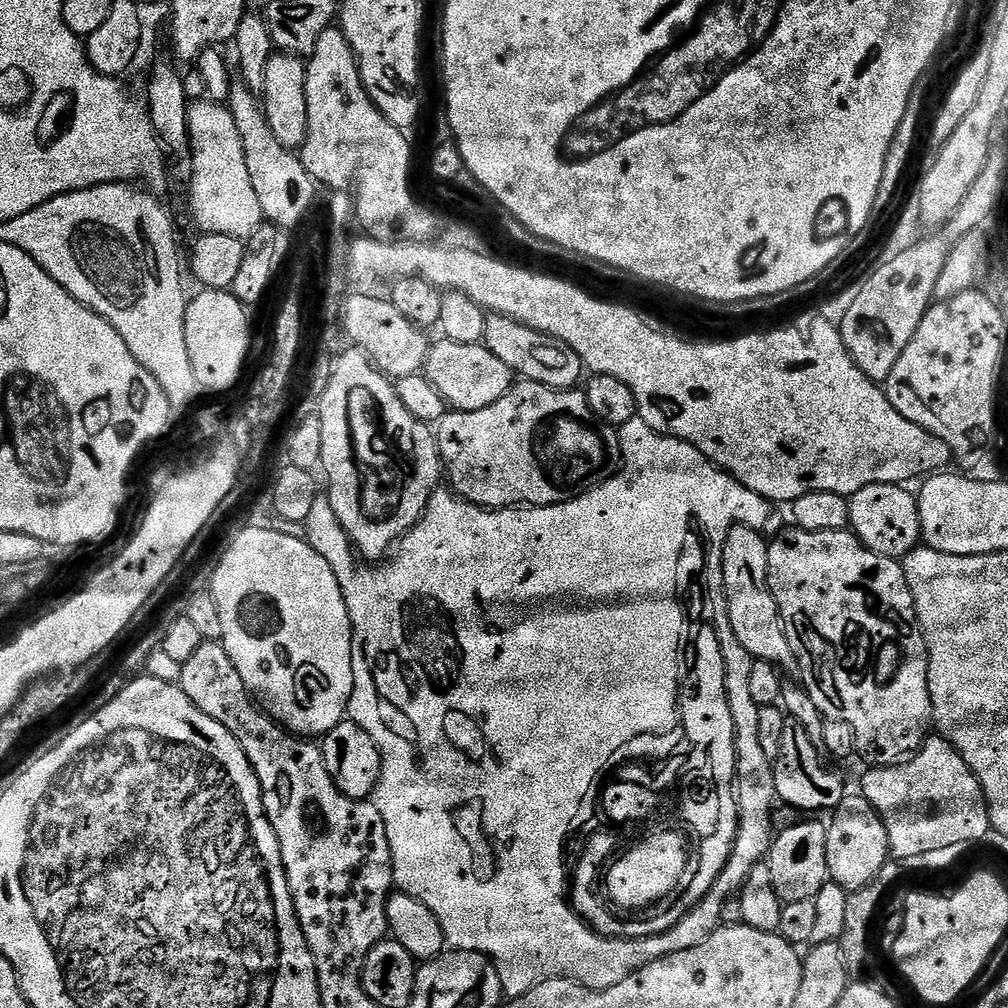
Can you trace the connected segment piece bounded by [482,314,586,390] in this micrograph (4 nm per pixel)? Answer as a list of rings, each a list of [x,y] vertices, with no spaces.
[[[489,315],[485,322],[482,342],[501,362],[506,362],[506,366],[510,366],[510,370],[517,377],[533,380],[542,386],[550,386],[557,390],[572,390],[581,383],[586,372],[578,354],[574,354],[574,350],[570,350],[566,342],[547,336],[546,333],[534,330],[514,318]]]

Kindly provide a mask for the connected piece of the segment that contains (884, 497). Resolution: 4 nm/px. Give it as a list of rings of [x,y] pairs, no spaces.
[[[875,484],[858,490],[850,497],[850,528],[874,554],[902,558],[921,543],[918,499],[898,484]]]

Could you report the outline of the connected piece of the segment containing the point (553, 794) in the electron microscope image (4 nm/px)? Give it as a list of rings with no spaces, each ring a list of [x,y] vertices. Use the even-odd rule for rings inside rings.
[[[642,419],[621,424],[618,431],[622,463],[616,475],[603,484],[597,484],[588,492],[567,500],[563,506],[550,508],[482,508],[479,504],[463,500],[451,490],[438,490],[430,498],[424,517],[398,541],[394,551],[383,562],[365,562],[357,555],[346,530],[338,522],[327,495],[317,495],[314,507],[310,510],[310,518],[306,518],[302,525],[308,545],[318,554],[322,554],[326,562],[330,562],[330,570],[334,570],[334,578],[338,578],[342,598],[346,598],[346,610],[352,623],[354,666],[354,690],[348,703],[347,719],[362,726],[362,730],[366,730],[366,734],[374,738],[380,757],[384,760],[384,768],[380,771],[380,781],[374,793],[374,803],[382,814],[382,822],[386,822],[386,838],[392,851],[393,885],[406,895],[418,898],[422,906],[430,906],[434,918],[438,918],[438,926],[442,926],[444,942],[449,949],[487,956],[499,968],[504,995],[508,998],[526,994],[534,990],[534,986],[547,980],[574,980],[577,984],[584,984],[587,988],[601,992],[610,986],[618,986],[618,982],[630,978],[630,974],[642,970],[642,966],[650,962],[706,942],[712,931],[721,927],[724,900],[731,897],[738,888],[738,884],[732,880],[720,880],[716,884],[716,879],[723,874],[724,868],[730,878],[735,875],[740,876],[739,878],[745,877],[756,863],[767,857],[774,839],[772,811],[778,804],[776,769],[773,761],[768,760],[762,752],[762,741],[758,738],[760,707],[758,702],[754,702],[750,691],[750,670],[754,670],[754,660],[742,646],[742,642],[738,642],[734,626],[730,626],[730,610],[726,602],[726,586],[722,574],[722,550],[733,524],[764,526],[760,524],[771,518],[773,505],[766,498],[742,486],[742,482],[738,482],[729,472],[710,463],[694,446],[684,440],[656,432],[646,426]],[[692,516],[696,516],[696,524],[700,527],[704,540],[700,537],[699,530],[692,525]],[[703,572],[704,580],[708,583],[708,600],[712,603],[712,620],[716,623],[716,631],[710,626],[700,629],[698,625],[692,624],[691,614],[684,609],[684,588],[680,583],[683,580],[696,580]],[[690,730],[714,734],[712,757],[716,763],[716,780],[720,780],[720,793],[714,800],[724,811],[724,817],[720,819],[720,836],[706,842],[699,849],[700,862],[696,864],[698,882],[692,884],[688,894],[688,913],[674,925],[671,932],[663,932],[650,938],[622,940],[598,934],[572,909],[570,868],[569,865],[568,868],[564,865],[564,843],[572,832],[572,824],[580,822],[580,804],[584,804],[584,800],[592,796],[592,788],[599,788],[596,785],[596,776],[600,776],[600,768],[604,768],[604,764],[609,762],[608,756],[612,756],[612,752],[616,752],[616,748],[624,744],[624,760],[618,762],[616,768],[619,772],[626,772],[632,764],[634,770],[636,756],[638,772],[632,774],[636,774],[638,778],[634,780],[634,784],[624,782],[616,784],[614,788],[610,787],[610,790],[602,790],[602,814],[612,814],[612,819],[620,818],[630,826],[630,818],[636,816],[634,802],[638,800],[638,796],[654,796],[654,814],[657,818],[672,815],[676,820],[682,819],[690,812],[690,806],[694,805],[692,788],[680,772],[684,756],[668,756],[664,764],[656,765],[652,765],[651,760],[662,759],[667,748],[683,745],[685,733]]]

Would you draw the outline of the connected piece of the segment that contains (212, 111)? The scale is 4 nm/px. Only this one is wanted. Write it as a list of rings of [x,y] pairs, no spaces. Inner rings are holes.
[[[205,98],[188,109],[192,189],[188,192],[188,208],[201,233],[232,235],[243,242],[265,223],[258,194],[246,171],[246,150],[238,138],[234,114],[223,103]]]

